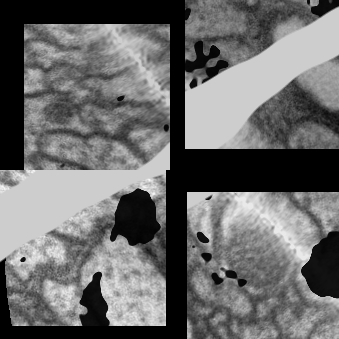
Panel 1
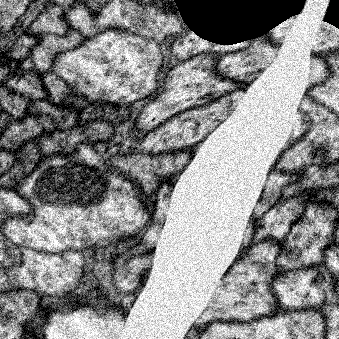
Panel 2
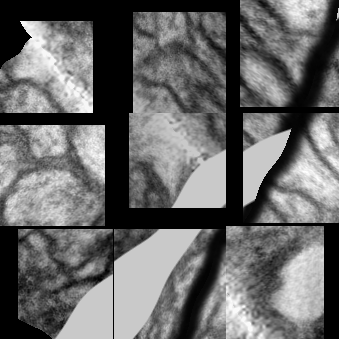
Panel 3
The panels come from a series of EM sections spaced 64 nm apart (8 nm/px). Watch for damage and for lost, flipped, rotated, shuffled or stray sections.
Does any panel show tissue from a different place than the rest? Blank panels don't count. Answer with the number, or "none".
none

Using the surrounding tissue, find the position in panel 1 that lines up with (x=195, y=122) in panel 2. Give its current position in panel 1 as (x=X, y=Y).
(x=103, y=159)

